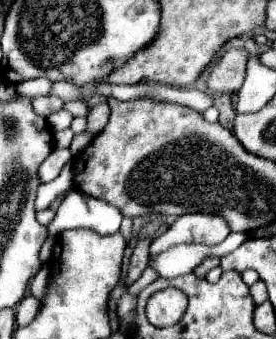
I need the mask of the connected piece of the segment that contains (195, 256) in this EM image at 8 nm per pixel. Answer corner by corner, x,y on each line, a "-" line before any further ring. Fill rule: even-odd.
231,233
223,243
219,245
205,245
205,243
181,243
179,247
169,247
167,251
161,251
149,261
149,267
155,269
159,277
173,279
183,277
191,273
203,259
207,257
223,257
229,251
235,251
243,241
247,239
247,233

